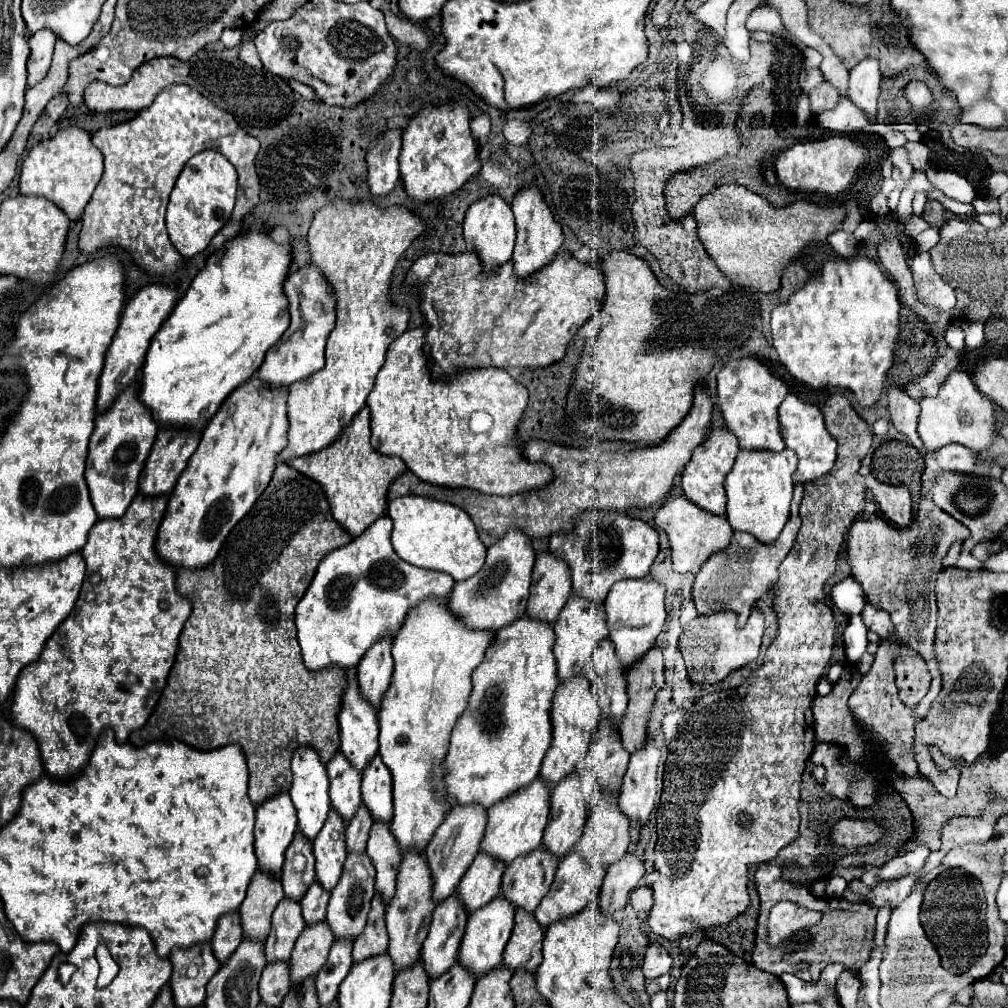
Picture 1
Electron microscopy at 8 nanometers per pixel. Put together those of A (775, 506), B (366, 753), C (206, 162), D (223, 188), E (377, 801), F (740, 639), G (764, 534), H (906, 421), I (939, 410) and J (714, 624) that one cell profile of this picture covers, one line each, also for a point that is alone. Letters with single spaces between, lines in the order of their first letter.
A G
B
C D
E
F J
H
I

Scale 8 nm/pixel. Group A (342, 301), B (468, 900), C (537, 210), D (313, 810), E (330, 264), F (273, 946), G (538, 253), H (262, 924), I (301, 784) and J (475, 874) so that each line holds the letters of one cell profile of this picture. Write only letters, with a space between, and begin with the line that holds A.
A E
B J
C G
D I
F
H

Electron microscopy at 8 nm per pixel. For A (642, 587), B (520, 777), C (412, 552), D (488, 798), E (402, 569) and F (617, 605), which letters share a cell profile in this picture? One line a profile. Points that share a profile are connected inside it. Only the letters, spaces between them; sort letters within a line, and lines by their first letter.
A F
B D
C
E

